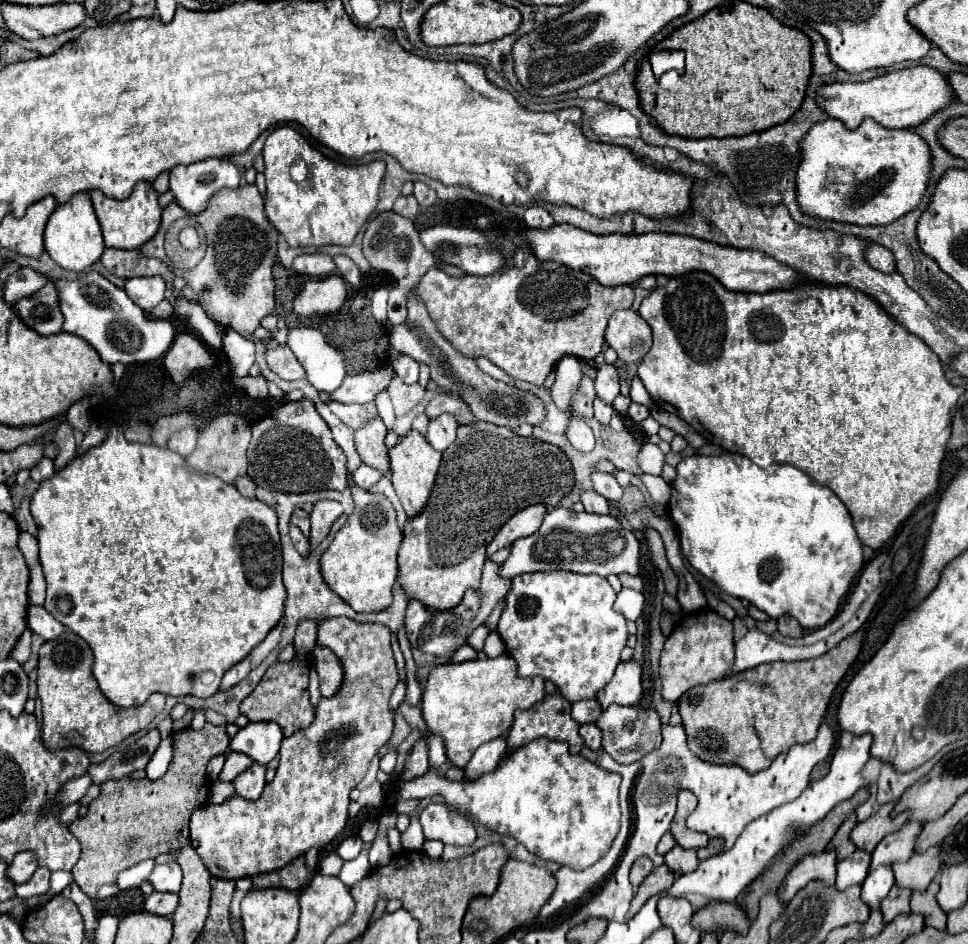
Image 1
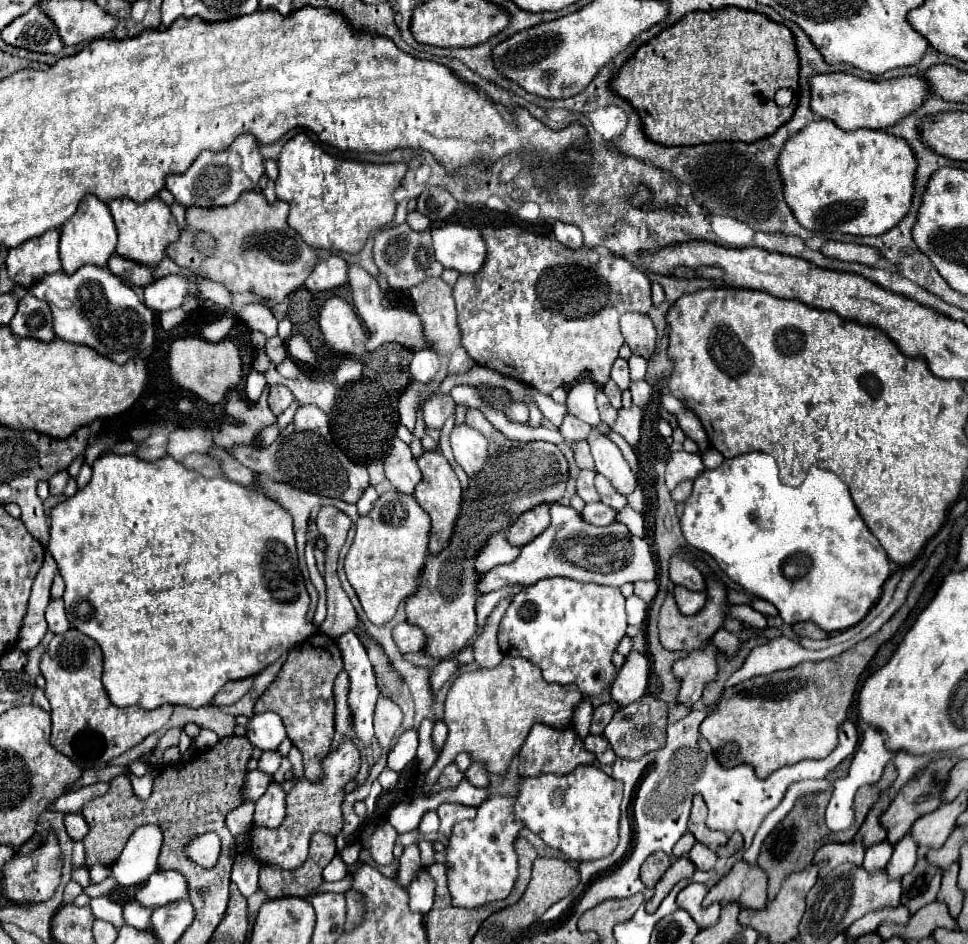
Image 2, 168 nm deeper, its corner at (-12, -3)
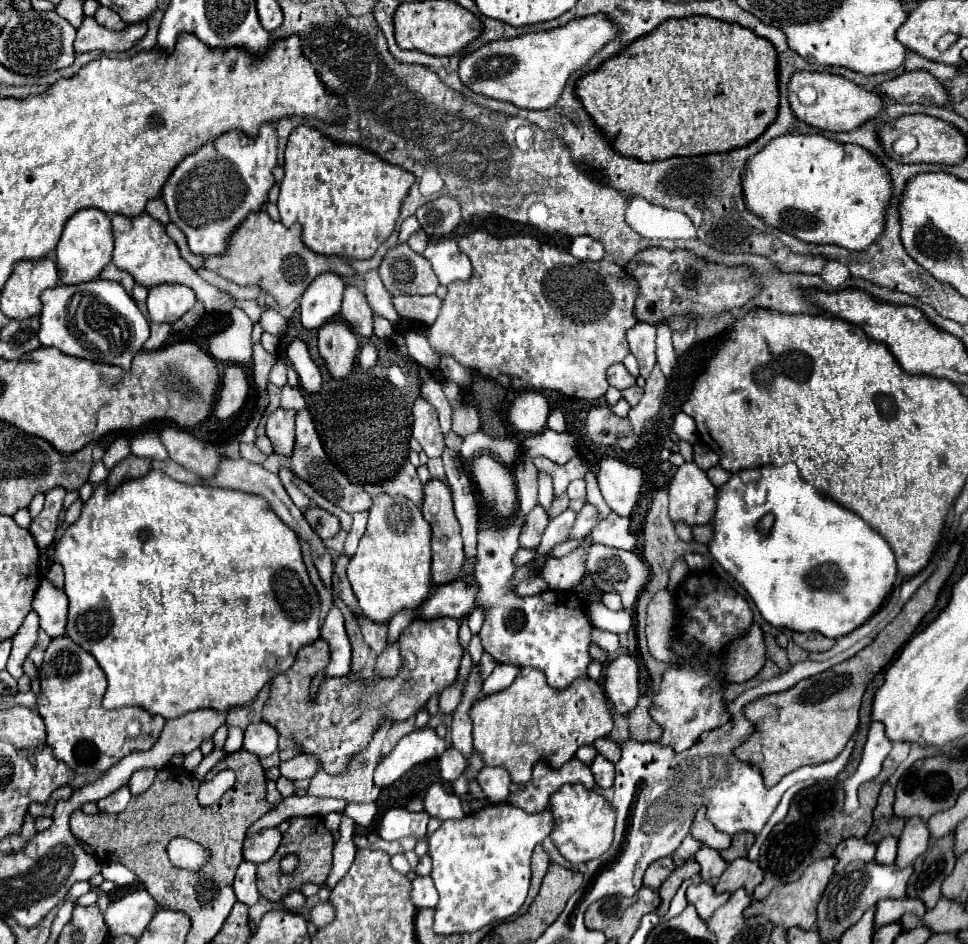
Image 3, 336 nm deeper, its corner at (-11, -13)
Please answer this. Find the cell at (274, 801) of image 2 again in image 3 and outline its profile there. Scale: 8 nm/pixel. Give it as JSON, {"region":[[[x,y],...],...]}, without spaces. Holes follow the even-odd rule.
{"region":[[[263,828],[263,830],[255,832],[249,838],[249,842],[245,842],[243,858],[249,862],[255,862],[255,864],[267,862],[275,854],[279,842],[281,842],[281,830],[279,828]]]}

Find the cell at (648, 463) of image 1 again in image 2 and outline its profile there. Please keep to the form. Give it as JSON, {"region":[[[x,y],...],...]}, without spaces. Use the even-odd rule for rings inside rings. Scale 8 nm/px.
{"region":[[[672,452],[668,466],[666,466],[666,486],[668,490],[674,490],[678,484],[686,480],[694,480],[698,474],[702,474],[706,468],[702,464],[700,454],[688,454],[688,452]]]}

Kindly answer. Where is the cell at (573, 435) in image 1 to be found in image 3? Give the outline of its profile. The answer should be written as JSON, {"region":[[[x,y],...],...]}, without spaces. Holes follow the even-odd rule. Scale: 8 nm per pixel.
{"region":[[[603,458],[597,482],[607,506],[619,516],[629,516],[643,490],[643,472],[617,458]]]}

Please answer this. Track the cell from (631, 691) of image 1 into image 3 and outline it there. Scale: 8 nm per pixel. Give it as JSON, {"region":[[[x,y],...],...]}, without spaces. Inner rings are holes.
{"region":[[[633,656],[615,658],[605,672],[605,694],[619,714],[629,714],[639,702],[639,668]]]}

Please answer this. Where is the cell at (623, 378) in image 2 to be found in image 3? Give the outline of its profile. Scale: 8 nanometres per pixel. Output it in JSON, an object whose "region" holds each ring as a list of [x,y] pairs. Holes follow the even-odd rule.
{"region":[[[613,364],[609,370],[607,370],[607,380],[613,388],[617,390],[625,390],[629,386],[635,384],[635,378],[627,372],[627,368],[623,364]]]}

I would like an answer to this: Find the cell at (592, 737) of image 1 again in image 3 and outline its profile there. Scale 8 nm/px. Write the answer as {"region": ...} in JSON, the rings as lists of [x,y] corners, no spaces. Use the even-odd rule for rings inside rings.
{"region":[[[601,754],[595,756],[595,760],[591,762],[591,772],[595,776],[595,782],[601,788],[609,788],[613,786],[613,778],[615,778],[615,764],[609,762],[607,758],[603,758]]]}

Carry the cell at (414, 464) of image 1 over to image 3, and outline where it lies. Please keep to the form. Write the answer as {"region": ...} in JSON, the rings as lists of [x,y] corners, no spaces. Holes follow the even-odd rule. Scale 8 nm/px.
{"region":[[[429,480],[425,484],[425,498],[423,498],[423,516],[427,518],[427,522],[433,528],[433,540],[431,540],[431,548],[433,548],[433,562],[431,562],[431,574],[433,574],[433,582],[435,584],[445,584],[449,580],[455,578],[455,574],[461,568],[461,562],[465,558],[463,552],[463,538],[461,538],[461,526],[459,520],[455,518],[453,512],[453,500],[451,500],[451,492],[447,488],[447,484],[443,480]]]}

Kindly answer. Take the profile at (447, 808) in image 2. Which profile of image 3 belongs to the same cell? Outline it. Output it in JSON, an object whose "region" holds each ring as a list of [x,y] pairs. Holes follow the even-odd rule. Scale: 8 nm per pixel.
{"region":[[[441,784],[429,786],[429,790],[425,794],[425,812],[429,812],[429,816],[433,816],[433,818],[439,818],[441,822],[465,818],[461,800],[455,794],[445,792]]]}

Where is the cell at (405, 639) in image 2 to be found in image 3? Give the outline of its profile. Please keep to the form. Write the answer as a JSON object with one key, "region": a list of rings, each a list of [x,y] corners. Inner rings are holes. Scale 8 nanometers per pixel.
{"region":[[[391,642],[387,644],[387,648],[383,650],[383,654],[377,658],[377,666],[375,670],[387,678],[395,678],[399,674],[401,668],[401,654],[399,654],[399,644]]]}

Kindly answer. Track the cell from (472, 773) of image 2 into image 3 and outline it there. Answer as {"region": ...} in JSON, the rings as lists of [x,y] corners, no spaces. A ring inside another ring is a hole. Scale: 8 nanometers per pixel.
{"region":[[[485,766],[485,768],[479,770],[477,782],[479,782],[481,790],[485,792],[485,796],[493,804],[507,800],[511,778],[509,778],[509,772],[505,768],[501,768],[501,766]]]}

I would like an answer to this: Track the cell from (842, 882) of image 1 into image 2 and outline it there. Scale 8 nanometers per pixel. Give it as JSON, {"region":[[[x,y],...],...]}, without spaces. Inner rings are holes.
{"region":[[[886,840],[870,846],[866,850],[866,858],[864,858],[862,866],[866,870],[884,870],[888,860],[890,860],[890,856],[892,856],[892,850],[894,850],[894,846],[890,842],[886,842]]]}

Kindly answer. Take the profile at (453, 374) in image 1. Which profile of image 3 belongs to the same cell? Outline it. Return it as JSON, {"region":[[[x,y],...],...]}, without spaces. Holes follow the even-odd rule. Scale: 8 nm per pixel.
{"region":[[[431,294],[431,296],[395,296],[393,304],[395,304],[399,316],[403,316],[403,318],[415,316],[415,320],[431,326],[435,322],[435,318],[439,316],[443,300],[435,294]]]}

